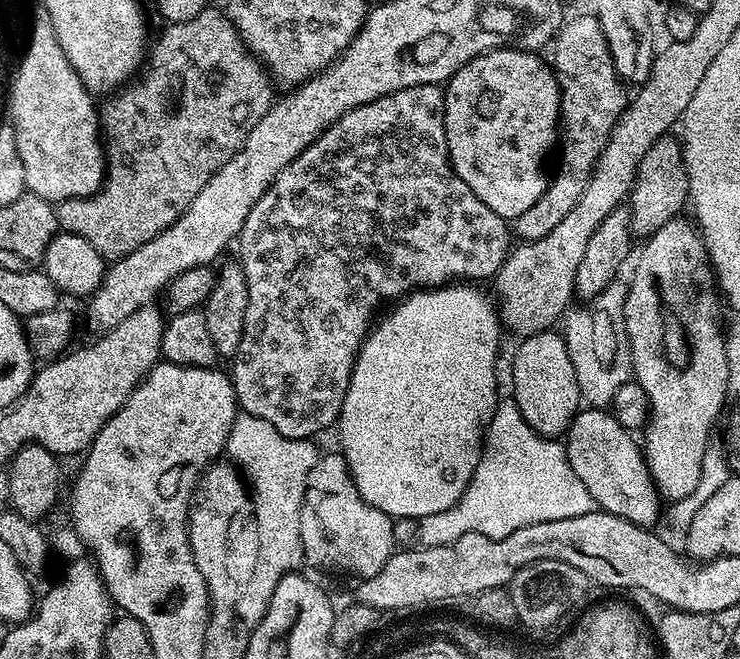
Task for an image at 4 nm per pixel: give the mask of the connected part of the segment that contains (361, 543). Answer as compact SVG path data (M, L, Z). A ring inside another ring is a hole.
M343 453L326 454L313 466L311 463L305 478L304 502L296 516L296 534L305 558L318 568L340 570L358 578L372 577L382 570L396 550L395 523L358 494Z

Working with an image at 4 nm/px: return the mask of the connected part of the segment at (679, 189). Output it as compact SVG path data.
M675 135L659 136L646 150L646 158L636 171L636 180L632 183L632 191L626 201L626 207L632 211L632 231L637 237L652 236L666 222L677 219L680 212L689 203L688 175L684 165L684 150Z

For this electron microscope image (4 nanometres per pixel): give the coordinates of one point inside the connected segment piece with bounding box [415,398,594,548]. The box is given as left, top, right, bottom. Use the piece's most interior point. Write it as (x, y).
(522, 477)

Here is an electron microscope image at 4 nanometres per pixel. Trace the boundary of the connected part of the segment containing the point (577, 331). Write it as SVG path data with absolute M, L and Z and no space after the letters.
M617 278L610 282L602 294L593 300L569 307L563 317L562 335L570 362L574 362L574 374L578 374L580 399L585 405L607 409L618 389L633 379L630 342L624 329L624 303L628 293L627 283Z

